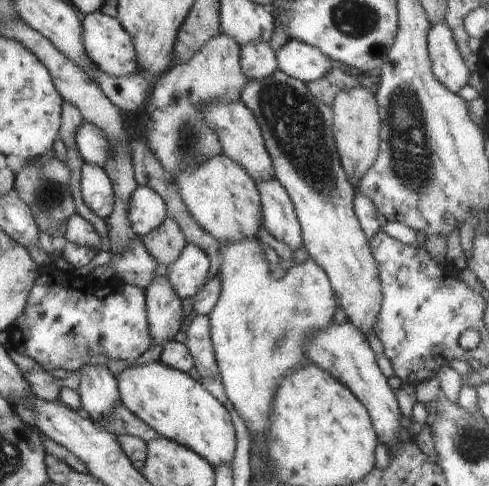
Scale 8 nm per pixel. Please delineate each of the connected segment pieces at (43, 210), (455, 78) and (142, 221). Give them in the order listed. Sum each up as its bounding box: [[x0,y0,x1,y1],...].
[[13,155,76,238],[427,23,471,94],[128,185,167,238]]

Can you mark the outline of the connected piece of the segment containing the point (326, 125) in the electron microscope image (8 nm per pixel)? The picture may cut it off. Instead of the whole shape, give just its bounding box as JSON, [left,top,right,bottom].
[240,69,382,337]

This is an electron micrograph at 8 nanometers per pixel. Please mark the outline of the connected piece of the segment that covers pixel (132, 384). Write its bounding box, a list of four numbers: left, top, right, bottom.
[115,361,236,469]

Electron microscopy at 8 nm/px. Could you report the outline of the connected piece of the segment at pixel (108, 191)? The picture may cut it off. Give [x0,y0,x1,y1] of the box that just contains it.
[80,163,114,221]

